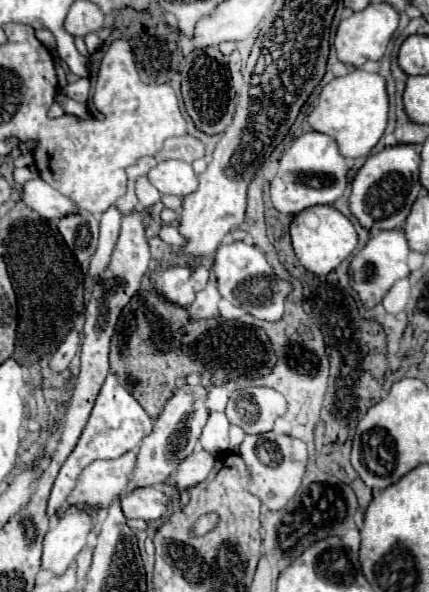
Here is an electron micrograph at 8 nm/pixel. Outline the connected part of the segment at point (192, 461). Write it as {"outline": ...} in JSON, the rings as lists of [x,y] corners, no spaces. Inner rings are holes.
{"outline":[[[204,450],[192,452],[188,458],[184,458],[178,464],[176,472],[166,482],[176,486],[178,490],[188,488],[188,486],[204,480],[212,472],[212,464],[214,464],[214,456],[210,452],[204,452]]]}

